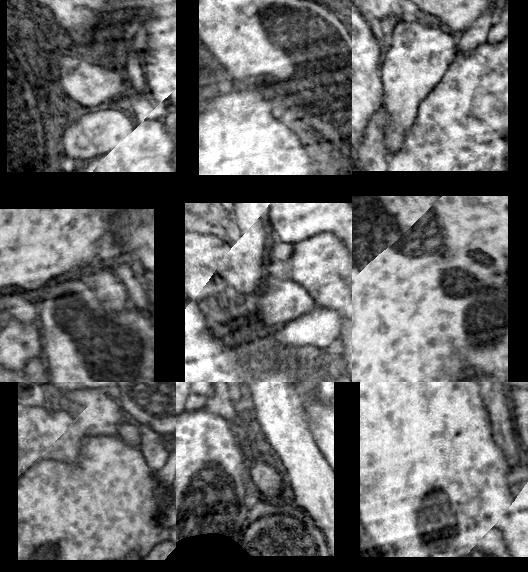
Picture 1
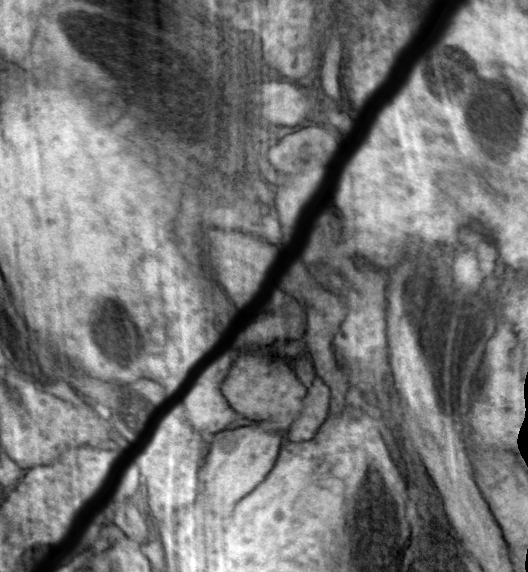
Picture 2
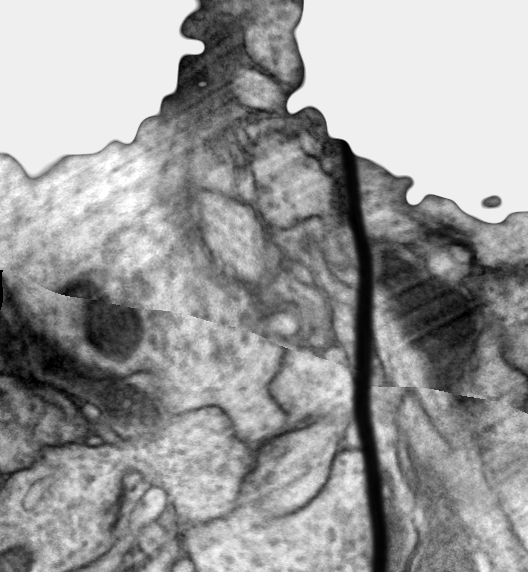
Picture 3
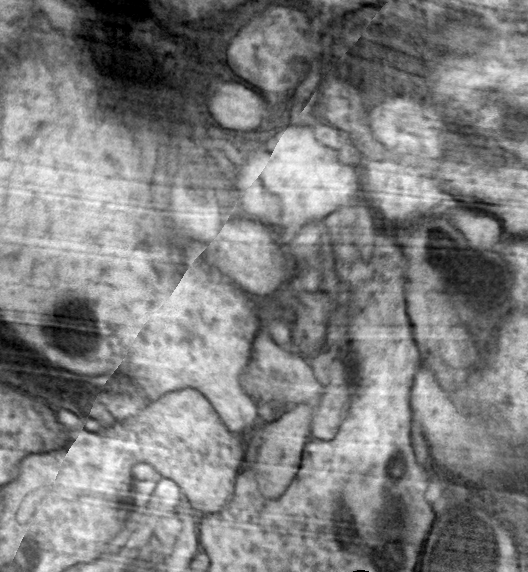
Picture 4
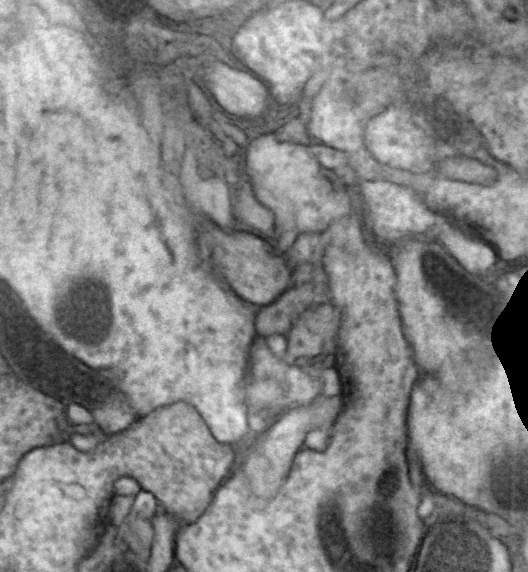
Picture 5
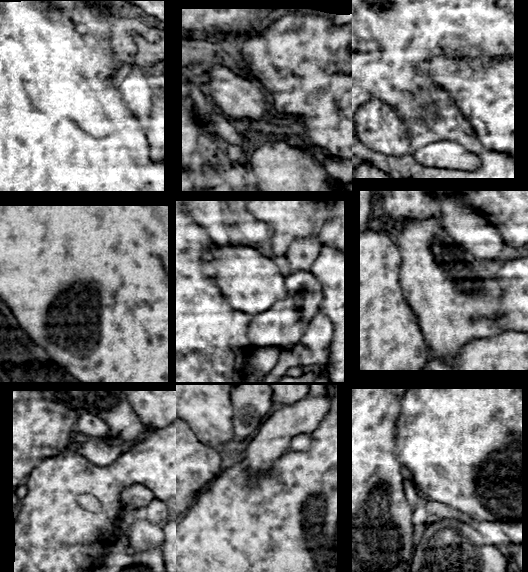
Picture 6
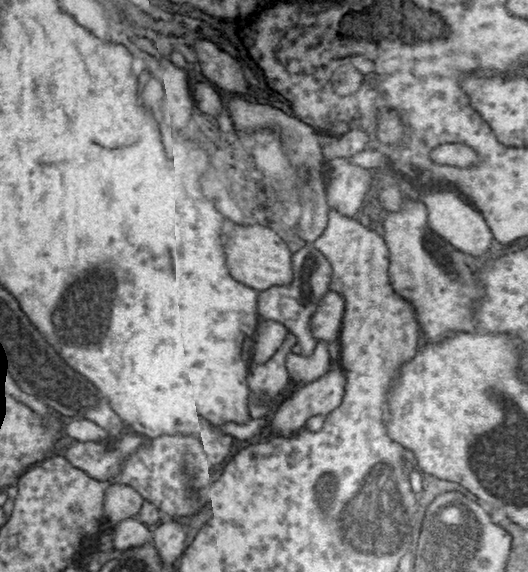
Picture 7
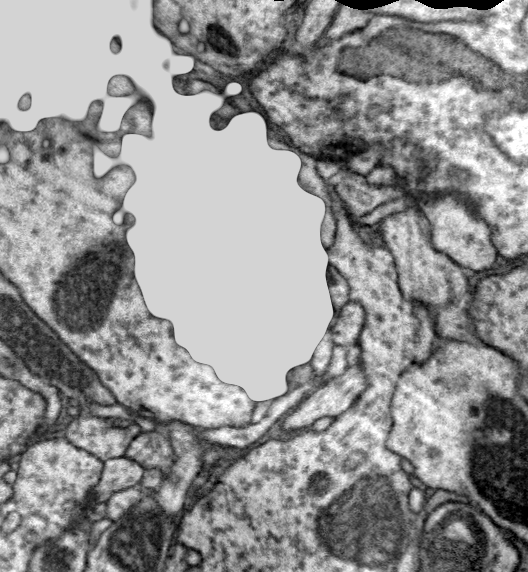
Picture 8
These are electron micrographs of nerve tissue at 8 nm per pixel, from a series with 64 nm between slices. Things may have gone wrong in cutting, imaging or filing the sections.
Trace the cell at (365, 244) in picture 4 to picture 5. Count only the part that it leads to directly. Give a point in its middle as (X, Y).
(347, 232)

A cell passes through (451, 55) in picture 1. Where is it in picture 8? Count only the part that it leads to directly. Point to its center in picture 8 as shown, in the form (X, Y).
(337, 396)

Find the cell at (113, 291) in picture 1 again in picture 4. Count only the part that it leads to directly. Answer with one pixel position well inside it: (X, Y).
(484, 231)

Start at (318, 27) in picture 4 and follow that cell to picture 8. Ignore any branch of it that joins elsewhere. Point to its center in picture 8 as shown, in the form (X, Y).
(351, 17)

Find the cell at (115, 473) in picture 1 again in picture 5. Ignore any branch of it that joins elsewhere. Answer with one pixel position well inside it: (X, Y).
(172, 453)

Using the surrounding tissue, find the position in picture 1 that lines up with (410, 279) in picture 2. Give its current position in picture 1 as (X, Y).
(57, 295)

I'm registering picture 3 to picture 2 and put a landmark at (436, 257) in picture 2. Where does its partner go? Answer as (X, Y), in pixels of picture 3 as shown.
(406, 258)

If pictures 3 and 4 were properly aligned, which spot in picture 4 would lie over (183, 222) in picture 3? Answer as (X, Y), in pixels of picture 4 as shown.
(164, 267)

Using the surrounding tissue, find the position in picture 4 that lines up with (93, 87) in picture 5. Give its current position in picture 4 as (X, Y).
(92, 96)

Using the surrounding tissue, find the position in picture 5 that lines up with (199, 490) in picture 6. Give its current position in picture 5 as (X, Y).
(214, 487)

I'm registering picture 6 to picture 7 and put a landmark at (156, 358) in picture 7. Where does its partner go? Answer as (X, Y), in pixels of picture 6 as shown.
(145, 359)

